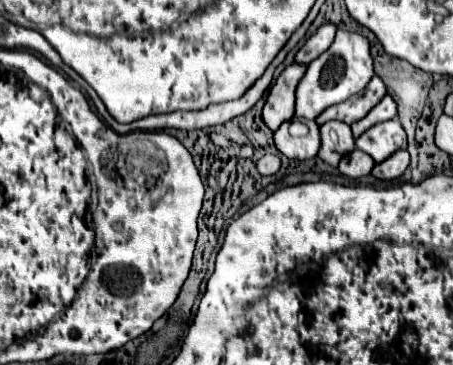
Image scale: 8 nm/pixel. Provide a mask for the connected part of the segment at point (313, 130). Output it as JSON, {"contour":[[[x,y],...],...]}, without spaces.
{"contour":[[[284,122],[276,132],[274,132],[274,144],[280,154],[286,158],[296,158],[296,160],[308,160],[314,158],[320,150],[320,134],[316,122],[308,122],[308,134],[302,138],[290,136],[288,132],[288,122]]]}

